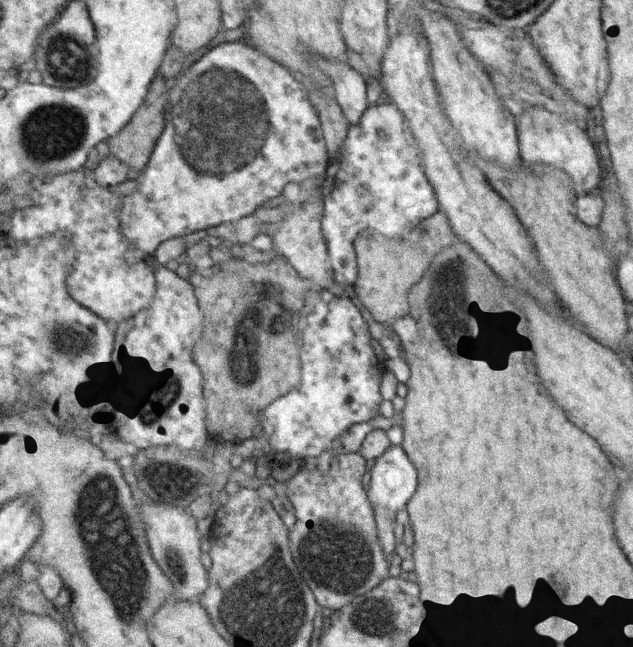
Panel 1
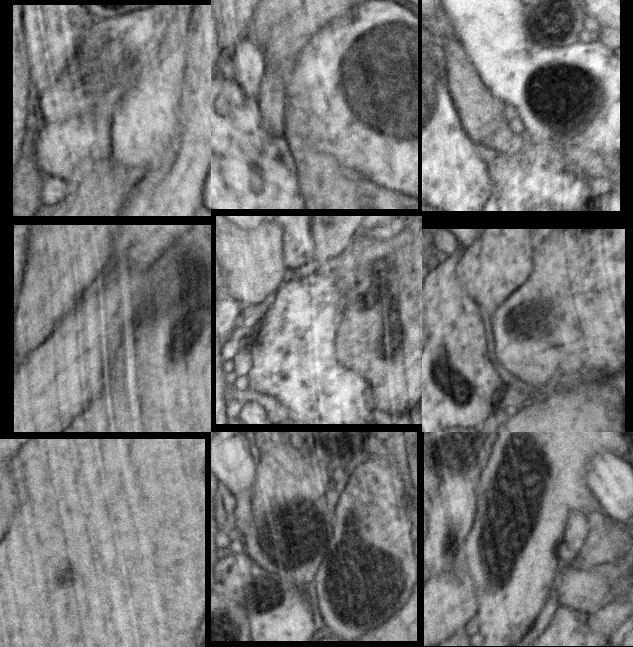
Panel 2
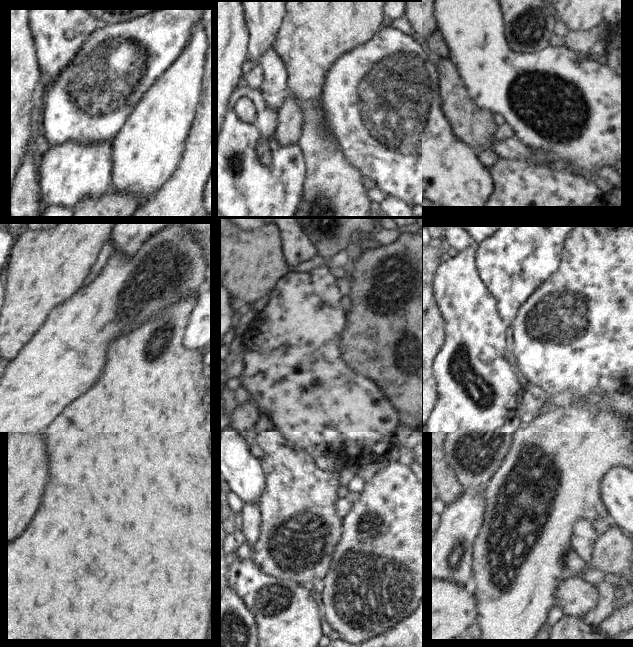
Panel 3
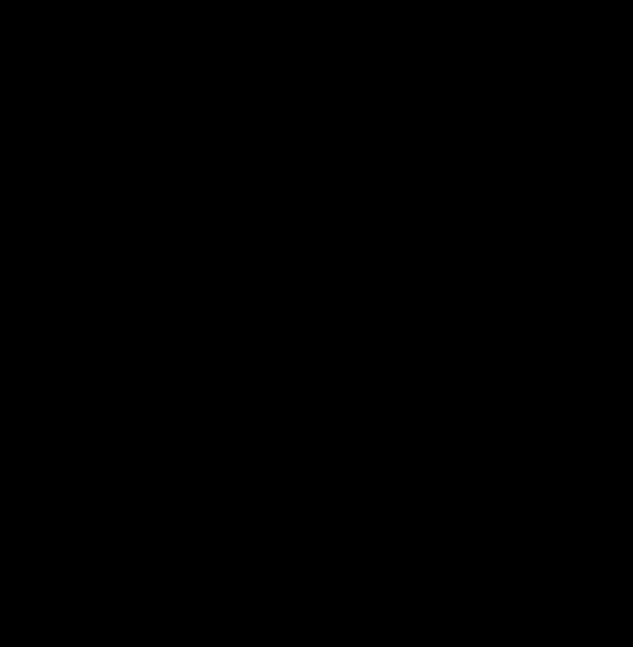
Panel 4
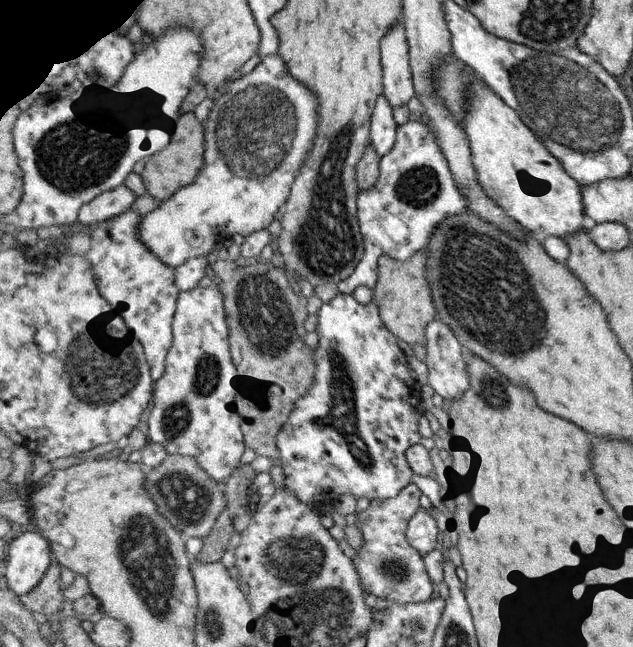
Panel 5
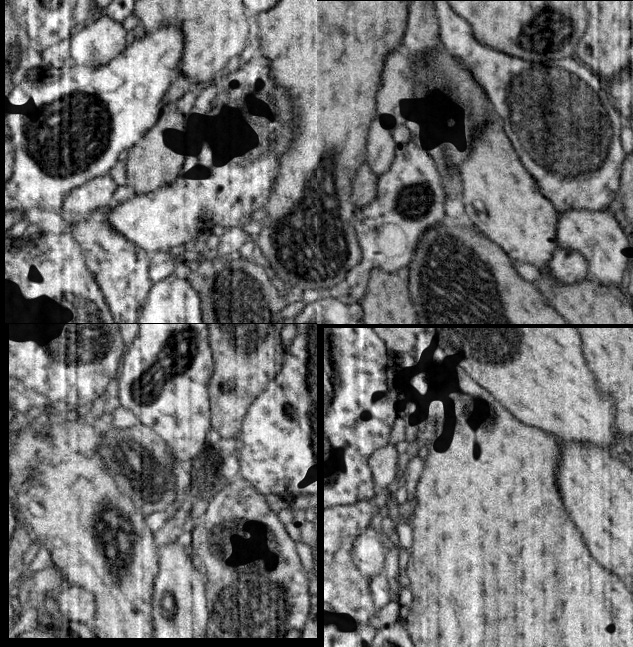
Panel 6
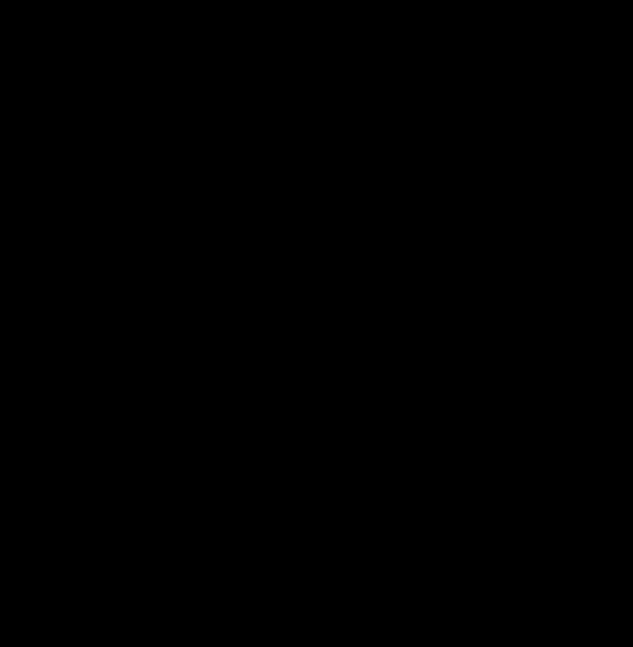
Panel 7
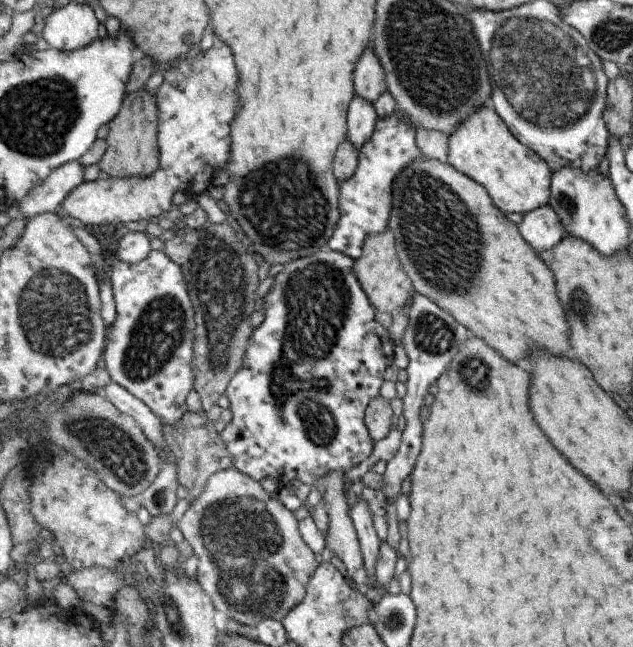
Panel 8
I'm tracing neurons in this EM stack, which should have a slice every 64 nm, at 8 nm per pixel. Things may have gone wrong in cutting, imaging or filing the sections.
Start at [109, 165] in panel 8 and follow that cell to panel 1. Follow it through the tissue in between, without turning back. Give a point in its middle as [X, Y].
[135, 145]

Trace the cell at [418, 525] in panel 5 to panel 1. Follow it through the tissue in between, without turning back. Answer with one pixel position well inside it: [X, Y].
[394, 478]

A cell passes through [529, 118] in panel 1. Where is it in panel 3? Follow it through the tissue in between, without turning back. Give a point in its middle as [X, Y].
[69, 171]

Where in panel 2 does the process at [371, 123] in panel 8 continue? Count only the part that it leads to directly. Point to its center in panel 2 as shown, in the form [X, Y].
[248, 58]

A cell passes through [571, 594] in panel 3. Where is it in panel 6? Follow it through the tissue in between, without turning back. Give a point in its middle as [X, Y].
[77, 604]

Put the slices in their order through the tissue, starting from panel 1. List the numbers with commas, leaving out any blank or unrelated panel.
1, 2, 3, 5, 6, 8

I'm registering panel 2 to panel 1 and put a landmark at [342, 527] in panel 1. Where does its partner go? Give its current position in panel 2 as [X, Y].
[283, 502]

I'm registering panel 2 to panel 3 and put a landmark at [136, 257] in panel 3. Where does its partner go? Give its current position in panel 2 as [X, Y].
[157, 253]

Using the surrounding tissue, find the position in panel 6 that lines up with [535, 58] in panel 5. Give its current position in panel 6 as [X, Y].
[532, 71]

